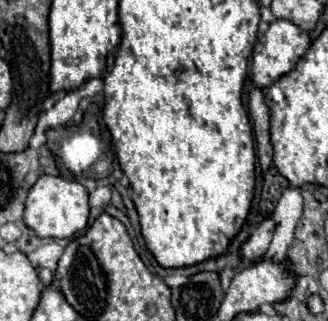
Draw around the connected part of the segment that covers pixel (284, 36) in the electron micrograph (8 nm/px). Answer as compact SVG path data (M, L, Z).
M275 19L253 47L253 67L251 67L253 83L259 89L267 89L273 81L277 81L279 77L283 77L293 69L293 65L301 59L301 55L309 49L309 45L311 45L311 37L303 29L299 29L291 21Z

